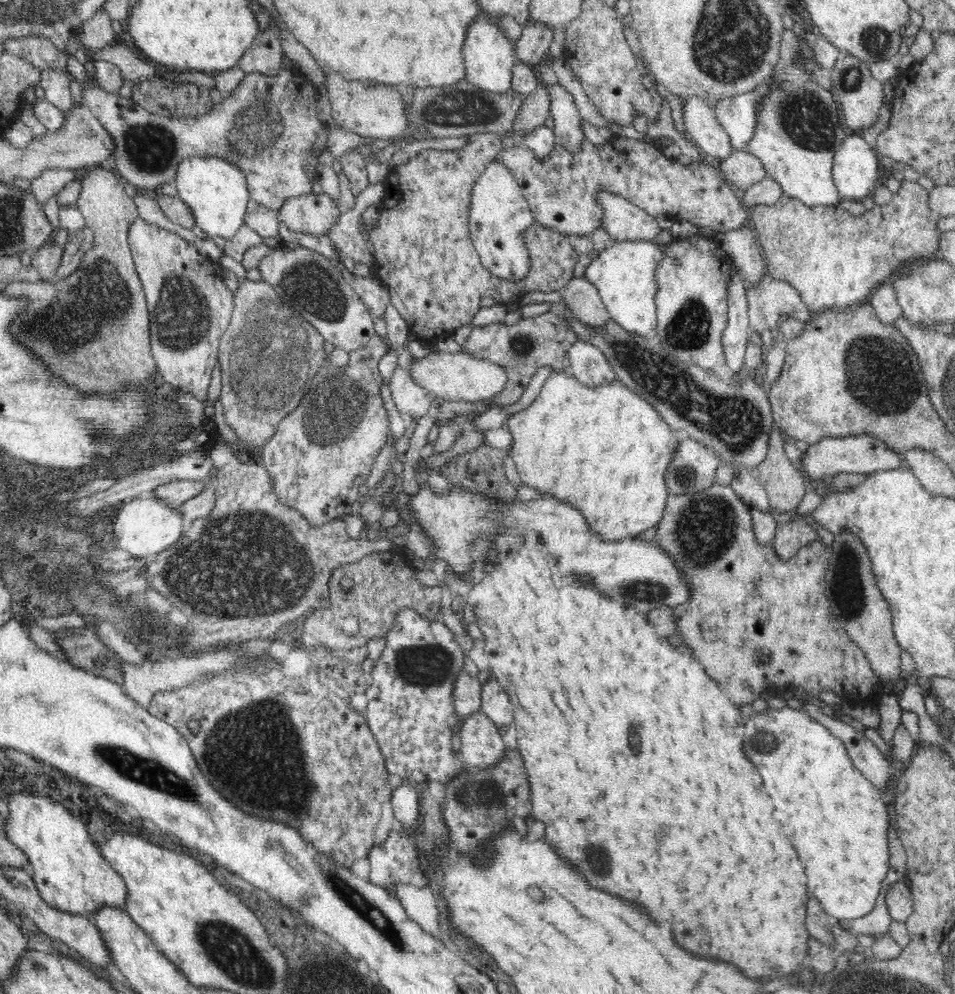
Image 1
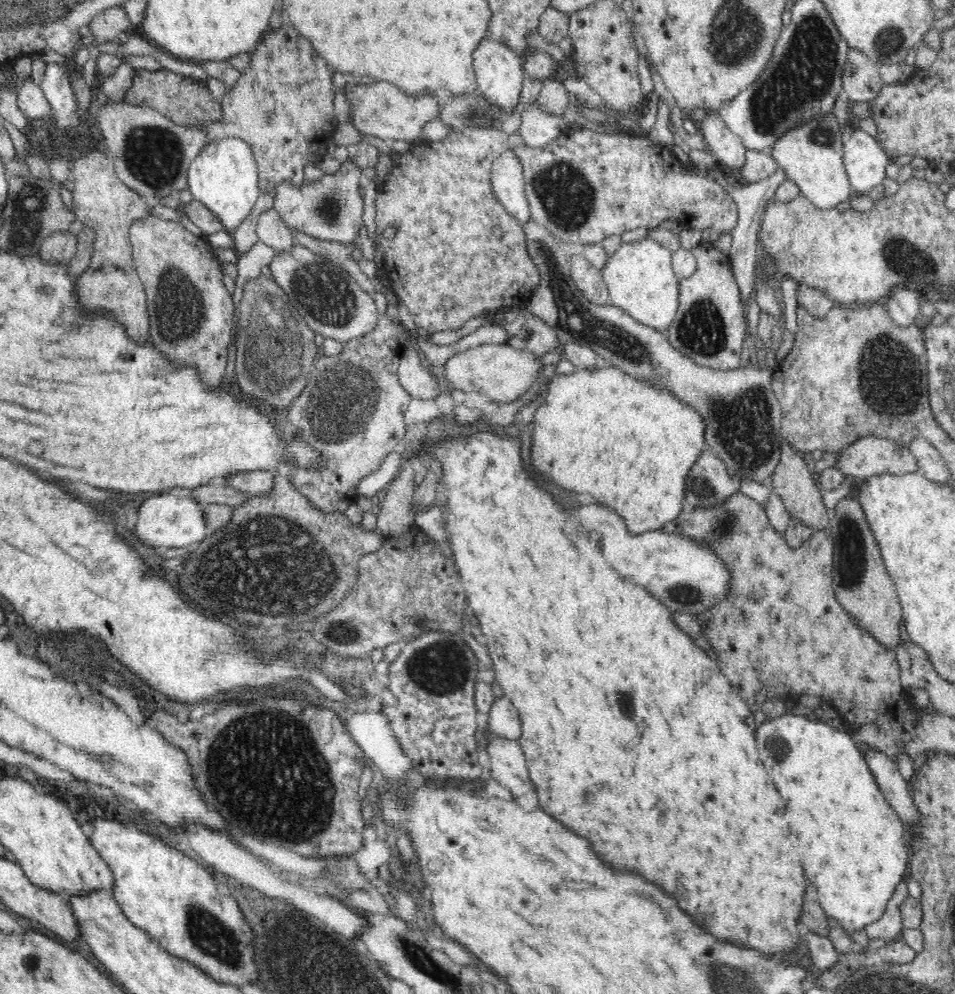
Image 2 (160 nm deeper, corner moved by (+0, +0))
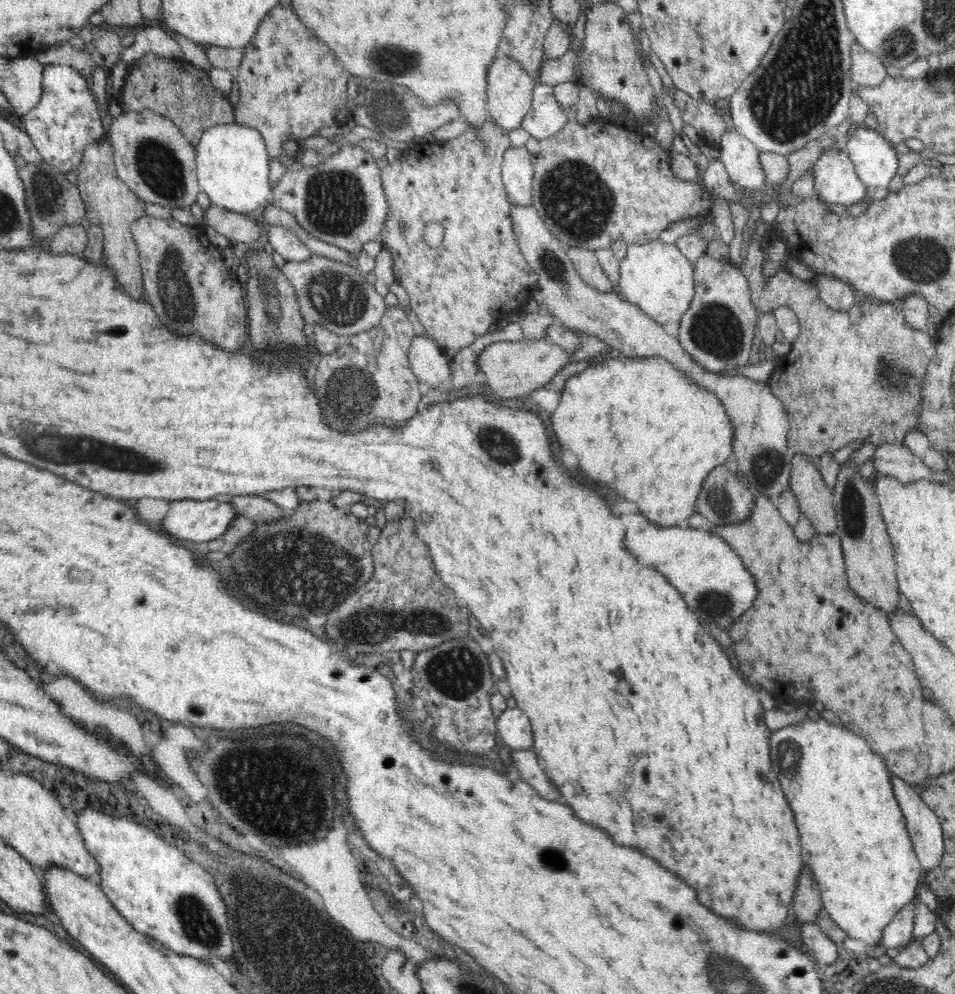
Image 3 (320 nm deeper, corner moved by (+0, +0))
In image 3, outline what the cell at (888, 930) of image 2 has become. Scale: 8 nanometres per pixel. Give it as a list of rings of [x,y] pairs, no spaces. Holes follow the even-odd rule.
[[[914,903],[906,904],[882,930],[881,943],[887,948],[902,949],[914,941]]]

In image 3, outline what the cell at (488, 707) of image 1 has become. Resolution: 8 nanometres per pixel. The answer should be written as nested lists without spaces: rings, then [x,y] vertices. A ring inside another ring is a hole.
[[[506,708],[496,720],[498,738],[511,750],[533,750],[532,725],[530,719],[519,708]]]

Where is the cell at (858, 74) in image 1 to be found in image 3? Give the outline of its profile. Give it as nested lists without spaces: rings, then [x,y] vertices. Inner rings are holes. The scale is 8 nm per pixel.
[[[862,45],[851,48],[851,77],[858,87],[878,86],[886,77],[886,65]]]

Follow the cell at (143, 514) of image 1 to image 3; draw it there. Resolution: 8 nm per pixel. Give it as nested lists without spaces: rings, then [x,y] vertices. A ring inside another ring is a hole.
[[[226,499],[172,500],[162,521],[164,533],[180,540],[218,540],[238,512]]]

